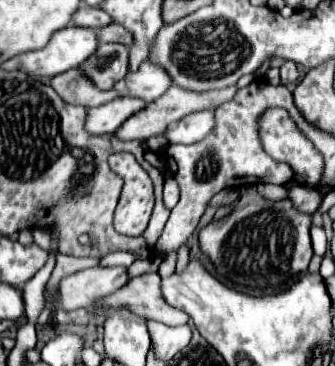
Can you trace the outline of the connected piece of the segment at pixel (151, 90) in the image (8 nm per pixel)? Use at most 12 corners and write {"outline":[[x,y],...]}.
{"outline":[[146,59],[138,73],[116,81],[118,97],[154,101],[170,85]]}

